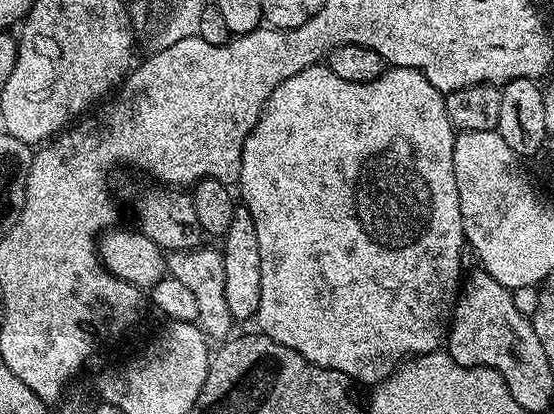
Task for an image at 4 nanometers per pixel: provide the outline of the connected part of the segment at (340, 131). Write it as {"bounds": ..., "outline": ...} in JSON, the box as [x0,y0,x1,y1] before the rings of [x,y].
{"bounds":[239,63,466,387],"outline":[[[318,63],[299,71],[299,75],[291,75],[291,79],[283,79],[275,91],[267,99],[255,127],[247,135],[243,143],[243,155],[241,156],[241,175],[239,186],[241,185],[241,197],[244,208],[249,210],[251,219],[255,223],[255,235],[259,235],[259,259],[261,260],[261,290],[259,291],[259,307],[255,318],[256,328],[264,333],[266,337],[275,343],[283,343],[283,347],[291,347],[303,355],[311,363],[319,367],[327,367],[335,371],[343,371],[343,375],[350,377],[355,383],[361,381],[368,387],[376,386],[378,383],[386,381],[390,375],[406,359],[419,357],[423,353],[436,353],[442,348],[447,337],[449,322],[453,320],[453,307],[457,304],[457,295],[463,284],[463,270],[461,268],[461,252],[466,247],[465,228],[463,227],[463,215],[459,211],[459,187],[455,183],[455,139],[457,133],[454,130],[451,119],[445,110],[444,96],[439,92],[423,73],[418,69],[399,69],[396,67],[386,68],[379,79],[368,81],[367,83],[351,83],[347,79],[339,79],[335,71],[329,69],[328,64]]]}

